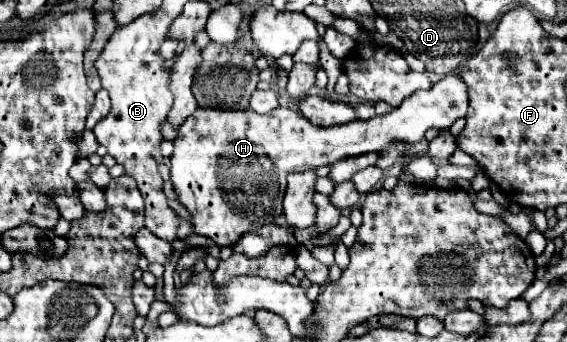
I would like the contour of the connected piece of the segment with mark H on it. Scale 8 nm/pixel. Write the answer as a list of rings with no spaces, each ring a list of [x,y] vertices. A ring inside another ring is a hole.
[[[446,75],[432,89],[418,91],[404,99],[400,107],[394,111],[372,117],[372,119],[356,119],[352,123],[344,123],[340,127],[316,127],[308,123],[308,119],[290,107],[276,107],[266,115],[258,115],[254,111],[224,111],[224,109],[204,109],[198,107],[180,127],[178,137],[174,139],[174,151],[170,155],[170,175],[174,191],[180,195],[180,203],[192,213],[194,231],[198,235],[206,235],[214,239],[218,245],[232,245],[236,239],[248,231],[258,231],[262,225],[270,225],[276,215],[282,213],[282,199],[286,177],[290,173],[302,173],[308,169],[316,169],[320,165],[332,165],[346,157],[364,155],[370,151],[384,151],[392,143],[418,143],[424,139],[428,129],[444,131],[456,119],[466,117],[468,109],[468,93],[466,85],[458,75]]]

